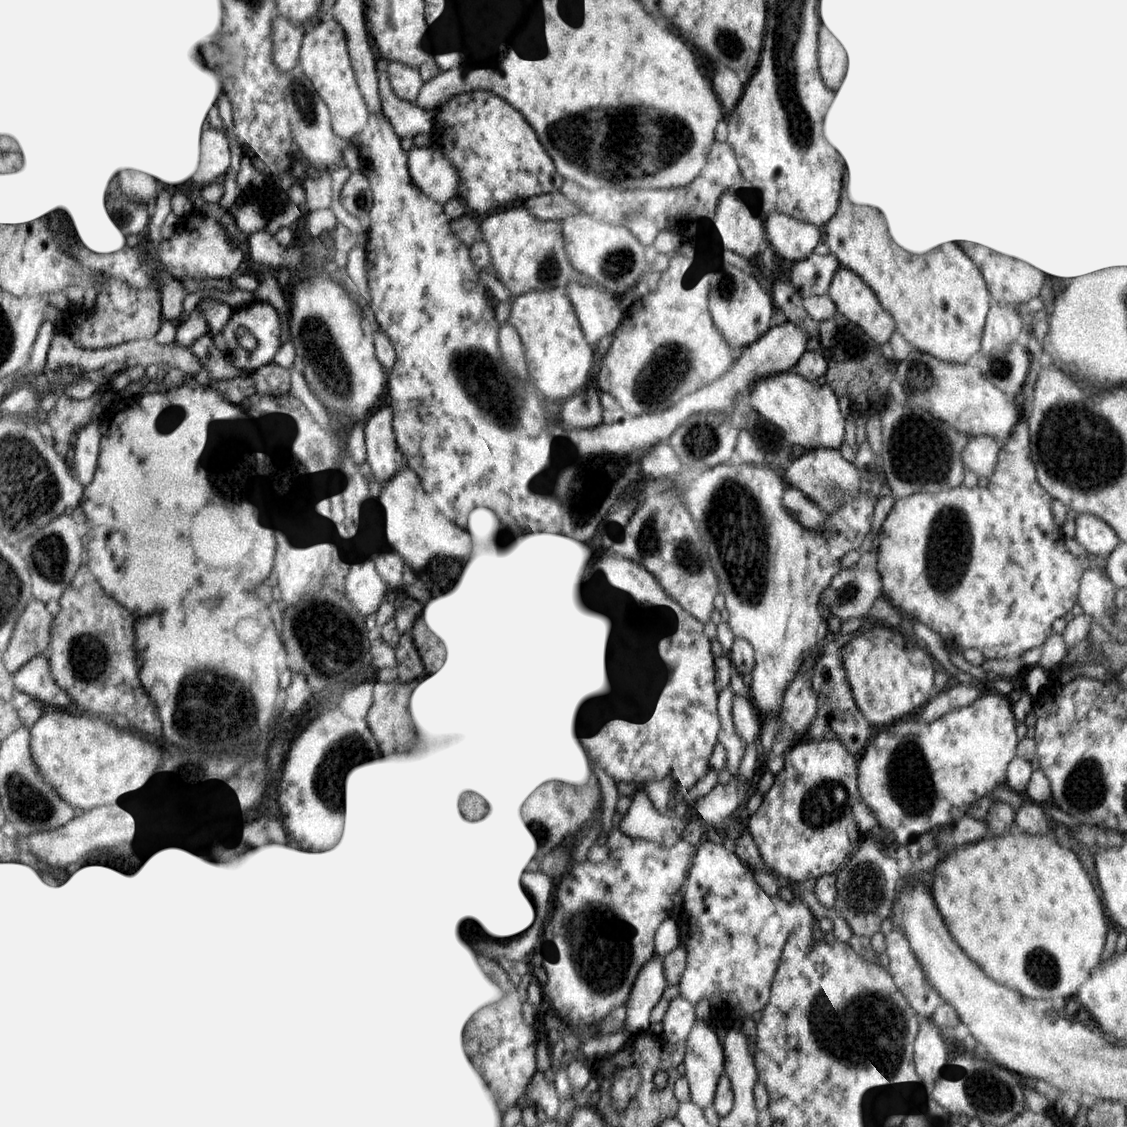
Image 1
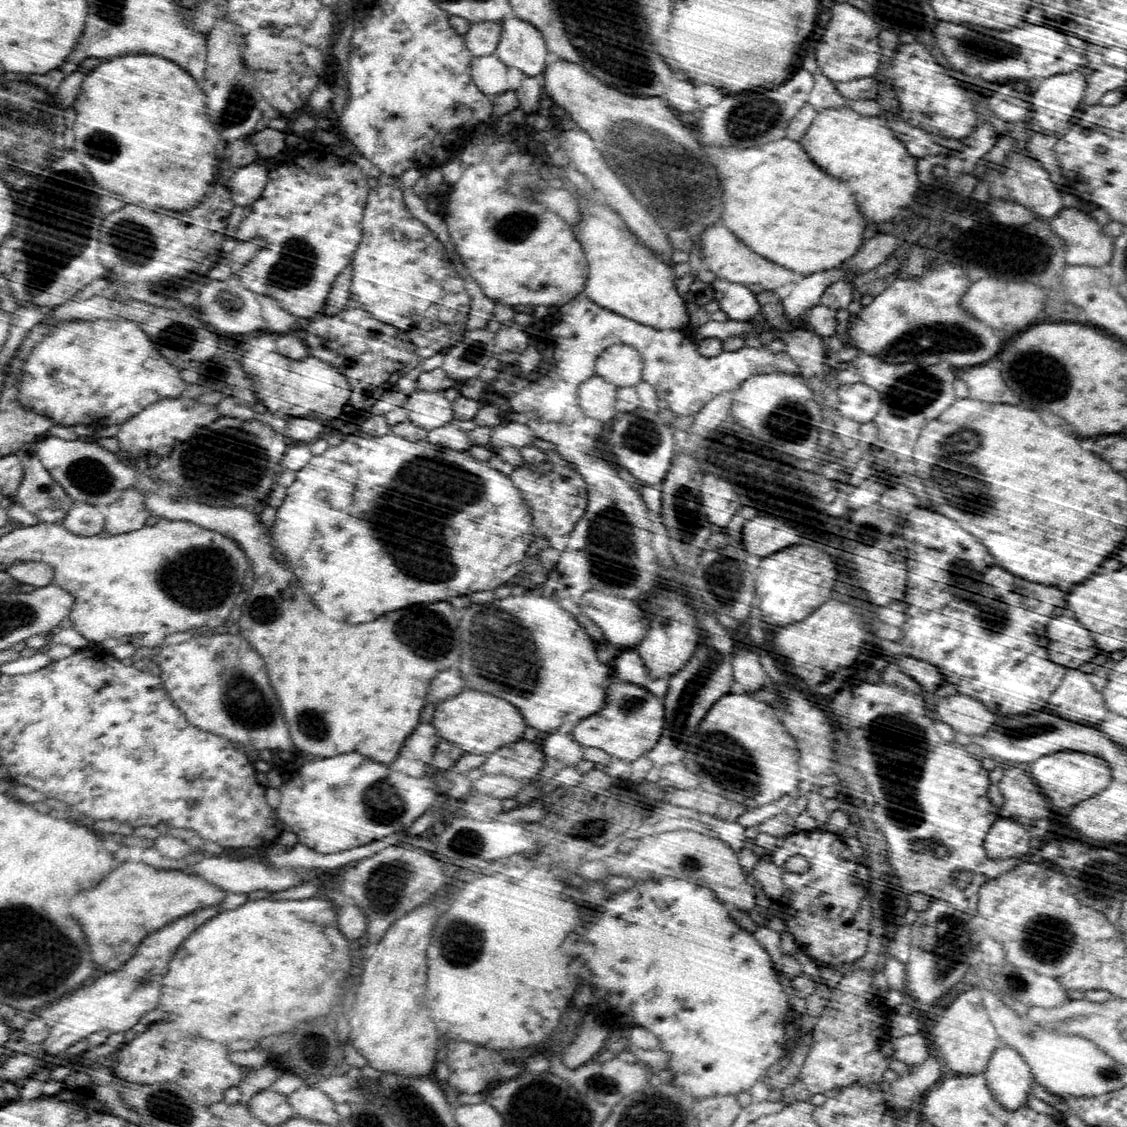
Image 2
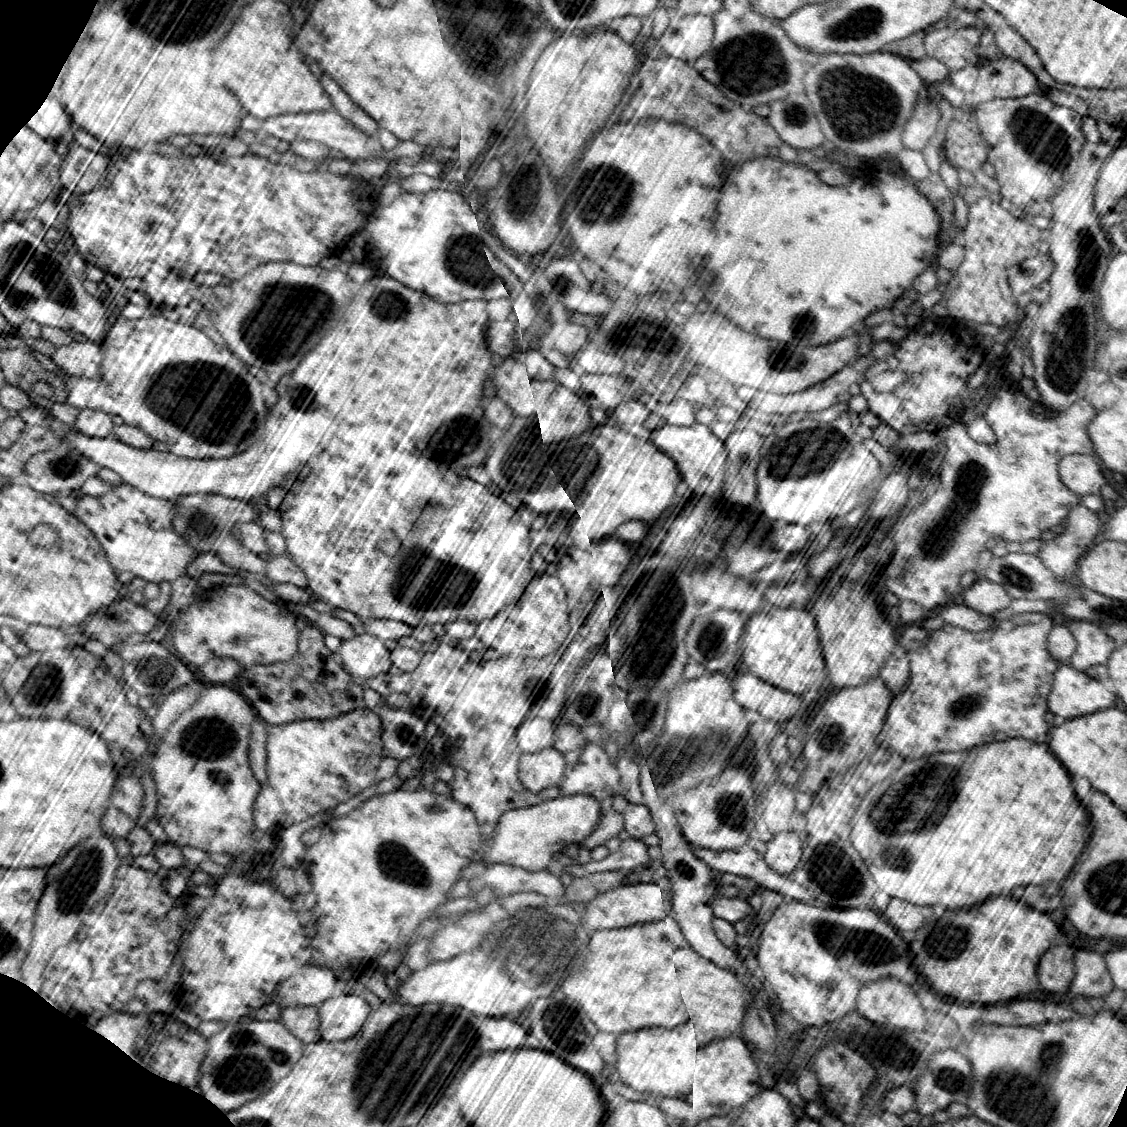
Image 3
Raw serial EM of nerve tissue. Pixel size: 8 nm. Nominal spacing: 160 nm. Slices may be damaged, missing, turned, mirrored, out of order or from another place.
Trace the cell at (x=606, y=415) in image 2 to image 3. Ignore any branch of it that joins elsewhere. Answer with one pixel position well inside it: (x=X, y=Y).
(x=532, y=733)

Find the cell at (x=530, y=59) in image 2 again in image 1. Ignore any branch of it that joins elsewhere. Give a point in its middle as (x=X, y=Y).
(x=1096, y=538)

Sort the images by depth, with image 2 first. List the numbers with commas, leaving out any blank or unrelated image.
2, 3, 1

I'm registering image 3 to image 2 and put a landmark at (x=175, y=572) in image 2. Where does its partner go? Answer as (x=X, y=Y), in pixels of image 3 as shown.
(x=200, y=398)

